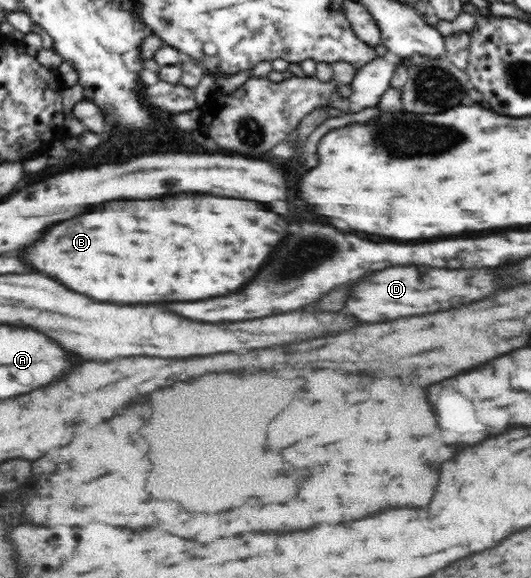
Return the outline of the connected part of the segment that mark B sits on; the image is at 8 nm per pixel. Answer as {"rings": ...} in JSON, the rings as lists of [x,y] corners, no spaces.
{"rings":[[[186,193],[186,195],[178,195],[176,199],[160,197],[160,199],[152,199],[152,201],[122,201],[122,199],[118,199],[118,201],[98,205],[80,217],[74,217],[70,221],[62,221],[62,223],[50,227],[40,237],[40,241],[36,241],[32,247],[24,249],[22,257],[32,265],[32,269],[50,275],[56,281],[62,281],[68,289],[72,289],[76,293],[84,293],[96,301],[110,301],[110,303],[198,301],[198,299],[208,299],[208,297],[216,297],[216,295],[228,295],[228,293],[244,287],[244,283],[248,283],[248,279],[252,279],[256,275],[260,265],[264,265],[266,257],[278,245],[278,241],[286,235],[286,231],[288,229],[286,229],[286,223],[282,221],[282,217],[274,215],[272,211],[258,209],[254,201],[246,201],[246,199],[228,199],[228,197],[216,197],[216,195],[206,195],[206,193]]]}

